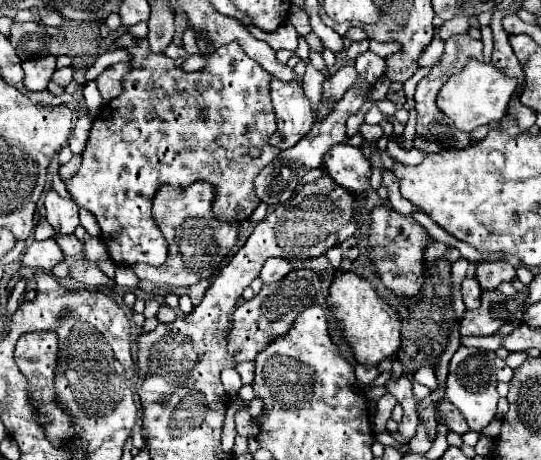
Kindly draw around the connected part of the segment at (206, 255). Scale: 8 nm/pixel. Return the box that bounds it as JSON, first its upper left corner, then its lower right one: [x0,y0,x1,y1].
[134,181,238,287]

